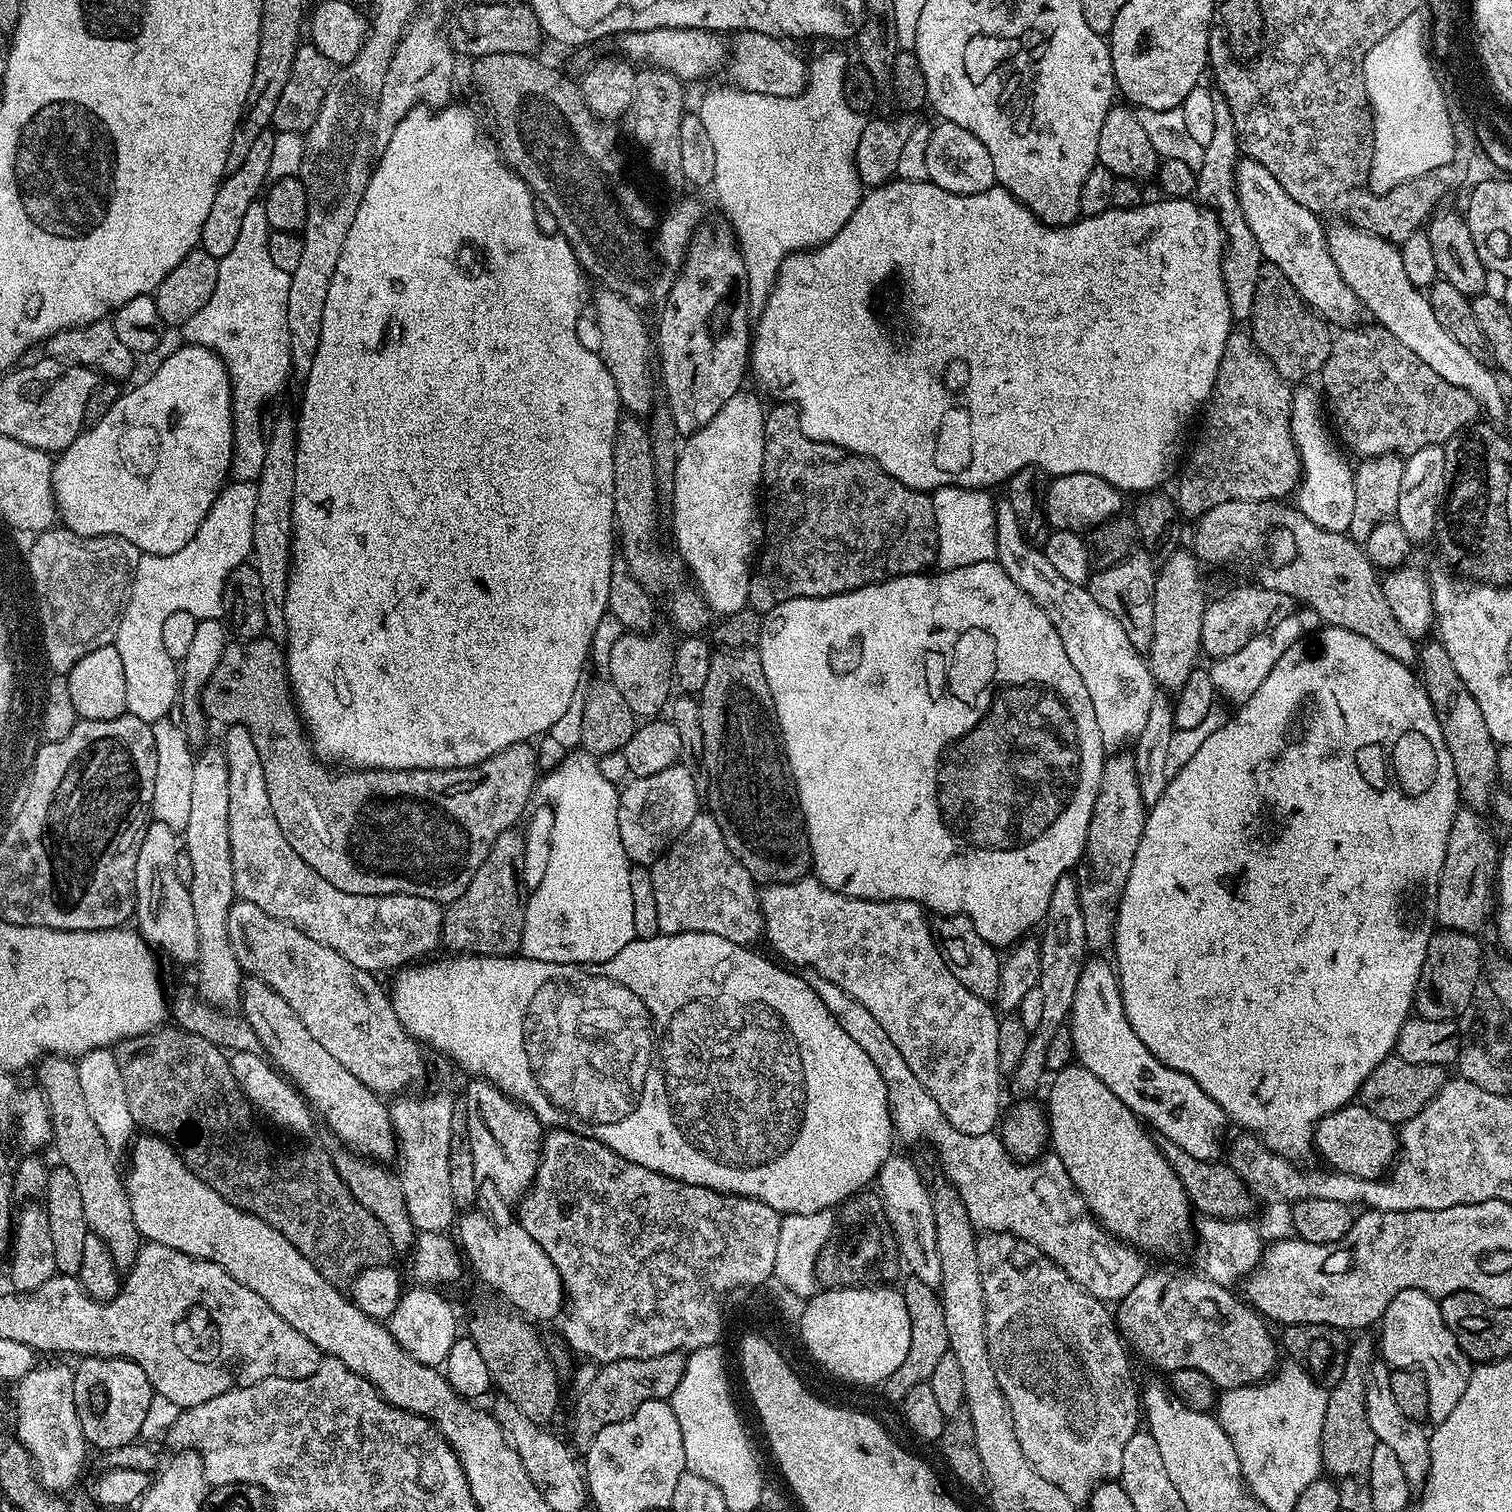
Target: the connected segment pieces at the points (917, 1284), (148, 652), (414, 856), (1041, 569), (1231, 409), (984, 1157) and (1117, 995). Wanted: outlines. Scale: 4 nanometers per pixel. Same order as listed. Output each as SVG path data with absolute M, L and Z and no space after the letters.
M909 1275L907 1279L908 1281L902 1284L902 1291L906 1310L910 1314L910 1351L907 1352L902 1366L898 1366L898 1370L894 1370L894 1374L890 1374L890 1378L886 1378L882 1385L885 1398L896 1402L904 1401L906 1394L910 1394L914 1386L927 1384L942 1355L950 1350L941 1293L926 1286L926 1282L922 1282L917 1276Z
M232 480L221 488L206 518L202 518L198 534L194 534L194 538L190 538L190 542L186 542L182 550L174 550L174 554L165 556L141 555L134 577L134 591L120 613L120 625L116 631L116 649L122 658L122 666L126 669L127 715L142 718L142 722L152 725L156 720L167 717L175 704L177 707L178 697L181 695L182 672L177 661L172 660L162 646L162 626L166 618L175 611L199 613L204 618L224 616L224 583L229 574L252 555L254 510L257 506L256 484L251 480Z
M236 638L236 639L233 639L233 640L232 640L232 641L231 641L231 642L230 642L230 643L228 643L228 644L227 644L227 646L225 646L225 648L224 648L224 653L223 653L223 654L222 654L222 658L218 658L218 666L214 666L214 674L210 674L210 678L209 678L209 679L208 679L208 681L207 681L207 682L206 682L206 686L205 686L205 687L204 687L204 688L203 688L203 690L202 690L202 691L200 691L200 707L201 707L201 708L203 708L203 710L204 710L204 714L205 714L205 717L207 717L207 719L208 719L208 720L209 720L209 721L211 721L211 720L213 720L213 722L214 722L214 723L216 723L216 724L224 724L224 725L223 725L223 726L231 726L231 725L234 725L234 724L241 724L241 726L243 726L243 728L245 728L245 729L246 729L246 730L250 730L250 738L254 738L254 746L258 746L258 762L262 762L262 774L263 774L263 775L264 775L264 777L265 777L265 778L266 778L266 795L267 795L267 796L269 796L269 797L270 797L270 810L274 810L274 818L278 818L278 830L282 830L282 834L283 834L283 835L284 835L284 837L285 837L285 838L286 838L286 839L288 839L288 841L289 841L289 842L290 842L290 846L291 846L291 847L292 847L292 849L293 849L293 850L294 850L294 854L298 854L298 858L302 858L302 862L306 862L306 866L310 866L310 867L311 867L311 868L312 868L312 869L314 869L314 870L315 870L315 872L316 872L316 873L317 873L317 874L319 874L319 876L321 876L321 877L322 877L322 878L326 878L326 882L330 882L330 886L338 886L338 890L346 890L346 894L362 894L362 895L363 895L363 896L389 896L389 895L390 895L390 894L398 894L398 893L399 893L399 892L401 892L401 893L402 893L402 894L410 894L410 895L411 895L411 896L417 896L417 897L418 897L418 898L430 898L430 899L431 899L431 900L437 900L437 901L438 901L438 903L440 903L440 904L441 904L441 905L442 905L442 906L447 906L447 905L449 905L449 904L451 904L451 903L452 903L452 901L454 901L454 900L457 900L457 899L458 899L458 897L459 897L459 896L460 896L460 895L462 895L462 893L464 893L464 891L465 891L465 890L466 890L466 886L470 886L470 878L474 878L474 877L475 877L475 876L477 876L477 874L476 874L476 863L477 863L477 862L484 862L484 861L487 861L487 860L488 860L488 855L489 855L489 854L490 854L490 846L494 846L494 838L498 838L498 834L502 834L502 833L503 833L503 832L505 832L505 830L506 830L506 829L507 829L507 828L510 828L510 827L513 827L513 826L516 826L516 825L519 825L519 823L518 823L518 822L519 822L519 820L520 820L520 815L522 815L522 814L523 814L523 812L524 812L524 807L526 807L526 806L527 806L527 804L528 804L528 799L530 799L530 798L531 798L531 796L532 796L532 792L533 792L533 796L534 796L534 789L535 789L535 788L536 788L536 787L537 787L537 784L538 784L538 771L537 771L537 772L536 772L536 752L535 752L535 750L534 750L534 749L532 749L532 748L531 748L531 747L532 747L532 746L533 746L533 745L532 745L532 744L531 744L531 743L528 743L528 742L525 742L525 743L523 743L523 744L515 744L515 745L514 745L514 746L506 746L506 750L498 750L498 754L494 754L494 755L493 755L493 756L491 756L491 757L490 757L490 758L486 758L486 759L485 759L485 760L483 760L483 761L482 761L482 762L478 762L478 763L477 763L477 764L475 764L475 765L474 765L474 766L470 766L470 767L469 767L469 768L415 768L415 769L414 769L414 770L386 770L386 769L385 769L385 768L352 768L352 769L351 769L351 770L340 770L340 771L344 771L344 772L335 772L335 770L334 770L334 769L332 769L332 766L329 766L329 765L328 765L328 764L327 764L327 763L325 763L325 761L323 761L323 760L321 760L321 759L320 759L320 757L319 757L319 756L317 756L317 755L316 755L316 752L315 752L315 750L313 750L313 748L312 748L312 742L311 742L311 740L309 740L309 739L308 739L308 733L307 733L307 731L306 731L306 724L305 724L305 721L304 721L304 720L303 720L303 719L302 719L302 717L301 717L301 715L300 715L300 713L299 713L299 711L298 711L298 709L297 709L297 707L296 707L296 705L295 705L295 703L294 703L294 697L293 697L293 694L292 694L292 690L291 690L291 687L290 687L290 685L289 685L289 683L288 683L288 670L287 670L287 667L286 667L286 656L285 656L285 653L284 653L284 652L283 652L283 651L282 651L282 648L281 648L281 645L278 645L278 644L275 644L275 643L274 643L274 642L273 642L273 641L272 641L272 640L269 640L269 639L267 639L267 638L257 638L257 639L254 639L254 640L242 640L242 639L239 639L239 638Z
M1006 498L997 499L995 505L995 563L999 571L1010 574L1016 585L1042 609L1046 618L1050 618L1074 670L1082 677L1090 702L1094 702L1094 718L1098 718L1098 734L1102 734L1105 749L1123 749L1127 740L1128 744L1142 733L1150 704L1158 694L1158 685L1152 678L1147 659L1130 646L1130 638L1126 638L1126 630L1118 626L1118 618L1102 610L1085 585L1062 578L1062 574L1050 566L1050 558L1046 558L1044 551L1024 539L1014 506L1010 506Z
M1234 330L1227 338L1227 348L1224 351L1222 362L1219 364L1218 374L1215 376L1215 385L1209 396L1208 403L1203 409L1204 416L1204 440L1196 444L1196 449L1192 452L1192 457L1183 465L1180 476L1180 496L1178 495L1178 508L1181 513L1184 512L1189 518L1201 516L1206 510L1218 506L1218 502L1230 502L1231 500L1270 500L1275 501L1277 498L1284 498L1284 495L1295 493L1302 479L1302 469L1300 466L1300 449L1296 447L1292 437L1292 393L1291 385L1284 381L1274 366L1257 350L1252 341L1251 335L1247 332Z
M809 971L806 979L822 998L826 1010L834 1014L838 1026L842 1026L842 1030L846 1030L846 1034L850 1034L850 1038L854 1038L854 1042L869 1055L870 1062L878 1066L878 1074L882 1074L882 1082L886 1082L895 1135L908 1144L920 1144L925 1140L936 1151L944 1171L941 1172L943 1179L958 1190L973 1228L981 1233L1012 1233L1017 1240L1031 1244L1037 1253L1051 1258L1074 1278L1074 1282L1078 1282L1078 1286L1094 1294L1094 1298L1105 1302L1124 1300L1126 1294L1142 1282L1146 1271L1145 1257L1100 1225L1074 1186L1070 1174L1066 1174L1066 1166L1062 1166L1055 1154L1021 1162L1004 1148L999 1135L992 1132L962 1134L962 1130L954 1130L938 1102L930 1098L930 1090L926 1090L926 1086L918 1082L914 1070L906 1066L906 1058L898 1054L898 1046L890 1042L874 1014L870 1014L858 998L846 994L842 986L822 978L817 972Z
M1089 963L1086 971L1080 975L1070 1024L1075 1059L1081 1068L1090 1070L1090 1074L1094 1074L1102 1086L1110 1086L1110 1090L1118 1094L1118 1098L1133 1114L1153 1129L1156 1127L1164 1140L1186 1150L1190 1158L1221 1159L1230 1129L1228 1115L1222 1106L1218 1106L1218 1102L1214 1102L1214 1098L1210 1098L1210 1094L1202 1090L1202 1086L1198 1086L1198 1082L1194 1082L1194 1078L1166 1066L1154 1058L1150 1050L1146 1050L1142 1038L1134 1034L1134 1026L1130 1026L1126 1018L1120 981L1111 963Z

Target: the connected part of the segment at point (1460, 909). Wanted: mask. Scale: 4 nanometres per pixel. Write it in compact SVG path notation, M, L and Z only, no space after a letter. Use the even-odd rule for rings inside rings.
M1463 806L1457 807L1456 817L1454 822L1450 826L1450 838L1446 842L1446 858L1442 862L1442 874L1440 875L1440 881L1438 882L1438 902L1436 903L1436 922L1439 923L1444 920L1444 923L1454 925L1454 930L1458 928L1475 928L1476 924L1480 923L1480 919L1483 919L1484 913L1484 903L1487 901L1487 883L1488 883L1488 872L1492 869L1492 845L1491 841L1488 840L1491 834L1493 834L1493 829L1484 825L1484 820L1479 811L1475 808L1466 808Z

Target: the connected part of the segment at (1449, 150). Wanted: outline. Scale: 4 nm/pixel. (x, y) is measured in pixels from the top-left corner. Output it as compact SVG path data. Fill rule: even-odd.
M1424 12L1409 15L1368 52L1363 64L1374 127L1370 188L1382 195L1400 183L1448 165L1458 151L1448 99L1426 54L1426 17Z

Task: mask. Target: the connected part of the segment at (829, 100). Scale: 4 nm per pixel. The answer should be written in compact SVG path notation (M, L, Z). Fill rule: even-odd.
M824 52L821 56L816 56L808 64L808 85L804 91L799 92L796 96L771 96L770 94L758 94L757 92L747 92L744 88L727 86L728 88L716 88L698 108L698 115L702 118L703 124L706 125L707 132L710 133L712 145L714 145L714 178L712 184L716 188L716 196L720 199L720 208L725 212L727 223L733 232L740 246L740 253L746 266L746 299L749 309L753 313L759 314L766 306L766 302L772 293L772 287L776 281L778 270L782 262L791 252L802 252L805 250L814 250L819 244L825 244L828 240L833 240L850 222L850 214L858 210L860 199L865 194L865 189L860 183L856 173L856 151L858 150L858 138L862 134L865 121L860 120L861 113L850 103L849 97L844 90L844 74L850 67L850 61L840 52Z

